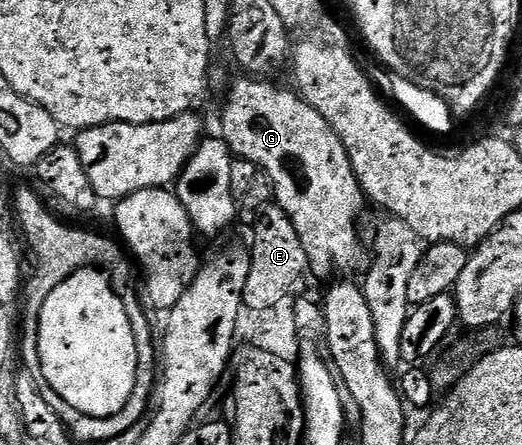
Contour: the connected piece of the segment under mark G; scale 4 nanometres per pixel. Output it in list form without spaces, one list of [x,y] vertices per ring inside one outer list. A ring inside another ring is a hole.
[[[240,76],[244,78],[238,79],[233,85],[229,85],[227,89],[226,102],[222,110],[222,131],[220,131],[221,138],[227,143],[228,149],[232,151],[236,158],[246,159],[248,162],[253,163],[263,173],[266,172],[270,181],[269,185],[272,191],[273,199],[275,203],[280,206],[289,216],[291,223],[294,224],[294,230],[298,234],[298,238],[302,241],[302,246],[306,251],[308,260],[308,267],[311,273],[315,273],[318,276],[328,275],[332,269],[336,270],[356,270],[360,265],[365,265],[366,258],[364,260],[364,250],[360,247],[360,238],[356,235],[356,221],[360,218],[360,213],[363,212],[364,206],[366,207],[366,199],[364,197],[364,191],[360,189],[360,182],[356,179],[356,174],[352,170],[350,164],[349,154],[346,152],[345,145],[342,144],[341,138],[330,123],[326,120],[320,112],[318,112],[312,105],[305,101],[299,93],[292,91],[291,89],[284,90],[282,88],[276,88],[274,85],[268,83],[268,80],[262,78],[255,78],[252,76]]]

